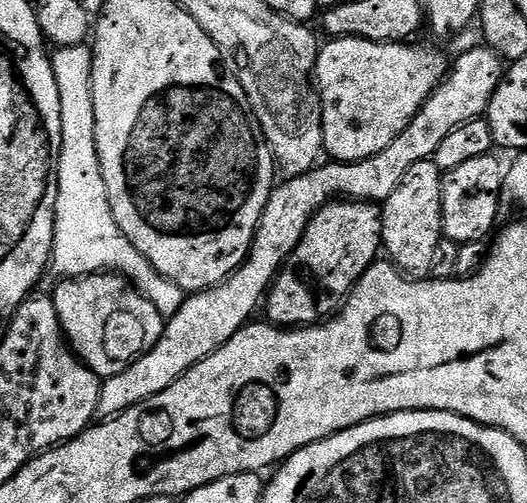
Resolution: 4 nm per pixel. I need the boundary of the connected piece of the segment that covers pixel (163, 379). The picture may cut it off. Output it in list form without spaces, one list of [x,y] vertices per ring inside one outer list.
[[[485,44],[474,46],[464,51],[455,62],[453,59],[445,80],[430,93],[408,128],[404,128],[404,132],[396,136],[396,140],[388,144],[384,152],[359,162],[330,160],[327,166],[319,164],[308,172],[282,180],[286,182],[279,181],[270,191],[249,256],[218,286],[191,293],[183,301],[178,313],[165,323],[166,331],[155,346],[143,358],[123,365],[119,374],[103,381],[97,417],[102,420],[115,418],[128,408],[164,392],[164,388],[172,388],[172,384],[180,380],[188,368],[200,364],[200,360],[212,356],[212,352],[228,344],[228,340],[232,340],[232,336],[236,336],[236,332],[240,332],[240,328],[247,326],[255,317],[254,309],[263,305],[268,291],[279,277],[278,269],[282,261],[285,258],[287,261],[293,255],[312,216],[321,206],[335,200],[375,204],[386,202],[388,196],[396,192],[400,180],[404,180],[408,168],[420,164],[420,160],[433,159],[436,148],[440,148],[440,143],[454,129],[460,128],[460,124],[468,124],[485,115],[492,104],[496,88],[502,82],[503,73],[504,59],[496,51]]]

